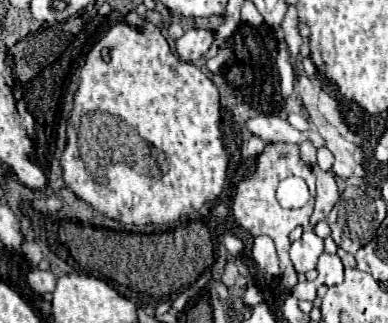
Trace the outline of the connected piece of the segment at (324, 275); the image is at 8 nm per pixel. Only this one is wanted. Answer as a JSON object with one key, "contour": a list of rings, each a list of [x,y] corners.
{"contour":[[[322,253],[320,259],[318,259],[318,279],[316,283],[318,285],[336,285],[336,283],[342,283],[342,261],[338,255],[328,255],[328,253]]]}

